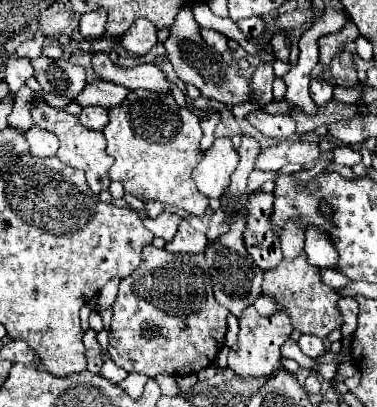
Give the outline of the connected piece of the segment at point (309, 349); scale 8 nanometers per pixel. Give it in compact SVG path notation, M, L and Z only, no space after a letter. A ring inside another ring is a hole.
M302 334L300 340L298 340L298 344L300 344L302 352L304 352L306 356L314 358L314 360L326 354L326 350L324 350L324 342L322 342L320 338L316 338L316 336L306 336L306 334Z

